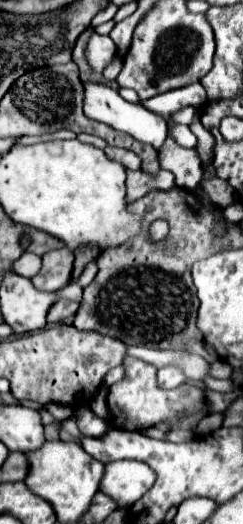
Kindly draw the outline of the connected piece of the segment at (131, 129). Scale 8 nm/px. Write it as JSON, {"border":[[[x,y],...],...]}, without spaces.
{"border":[[[86,81],[84,83],[84,115],[88,119],[106,123],[118,131],[124,131],[142,143],[150,143],[150,145],[154,145],[156,151],[160,151],[166,141],[166,121],[160,115],[144,109],[140,103],[124,101],[118,95],[118,91],[114,91],[110,85],[100,83],[100,81]]]}

